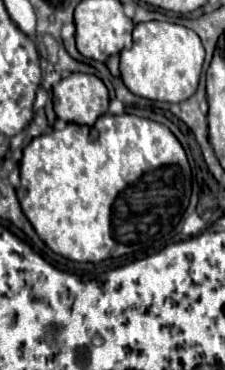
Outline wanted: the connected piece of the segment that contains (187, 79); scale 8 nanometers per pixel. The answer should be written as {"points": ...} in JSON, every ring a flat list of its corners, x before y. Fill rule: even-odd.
{"points":[[148,21,134,27,134,45,120,53,120,75,134,95,152,101,180,103,196,93,202,63,204,47,192,29,168,21]]}

